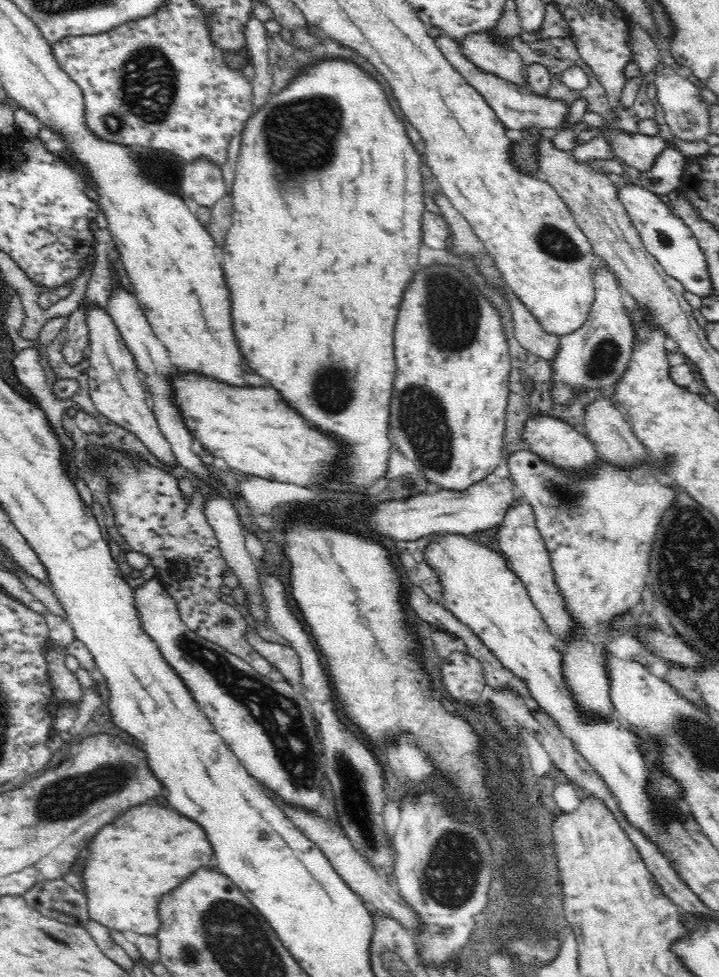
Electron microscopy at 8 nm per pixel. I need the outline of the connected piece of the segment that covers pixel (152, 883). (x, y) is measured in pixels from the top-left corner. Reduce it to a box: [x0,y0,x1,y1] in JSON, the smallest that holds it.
[82,806,215,935]

